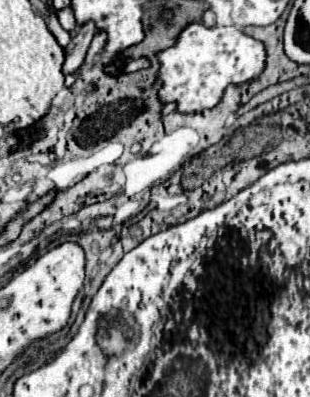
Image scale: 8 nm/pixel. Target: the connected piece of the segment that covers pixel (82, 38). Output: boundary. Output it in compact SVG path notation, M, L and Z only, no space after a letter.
M87 21L87 25L83 25L77 35L71 39L71 43L65 47L65 63L63 63L63 73L73 73L83 65L85 53L89 49L89 43L95 35L95 25L91 25L91 21Z

